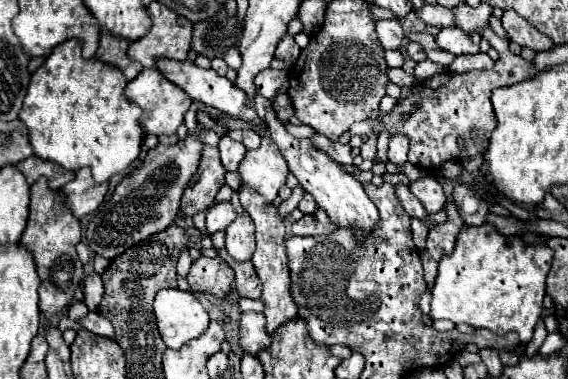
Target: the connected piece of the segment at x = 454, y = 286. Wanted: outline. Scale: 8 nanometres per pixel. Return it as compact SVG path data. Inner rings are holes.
M464 226L458 234L456 248L450 256L444 256L438 264L438 278L432 290L430 318L432 320L452 320L454 324L466 322L474 328L488 328L498 336L506 336L508 332L516 332L522 344L528 344L534 334L534 326L538 324L544 306L542 300L546 296L546 276L552 262L552 250L546 244L528 246L522 238L508 238L496 232L494 226Z

